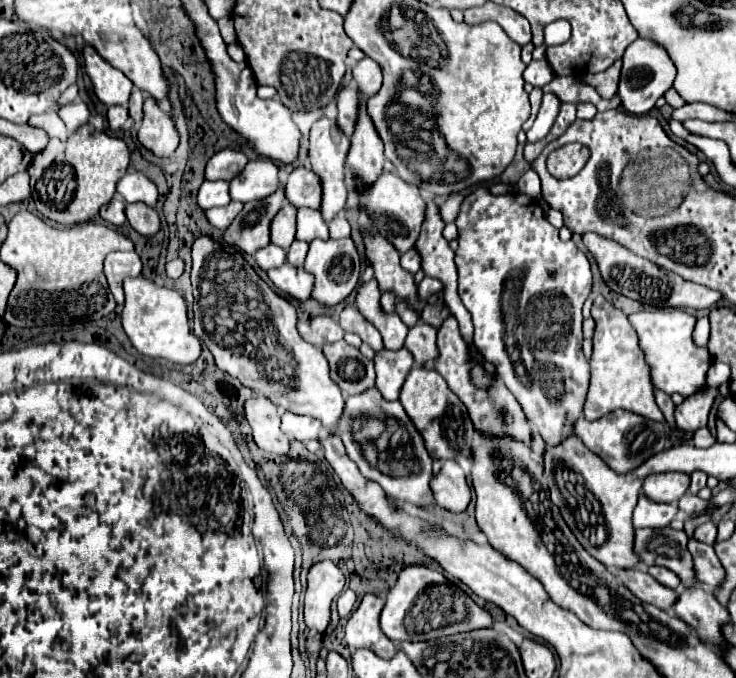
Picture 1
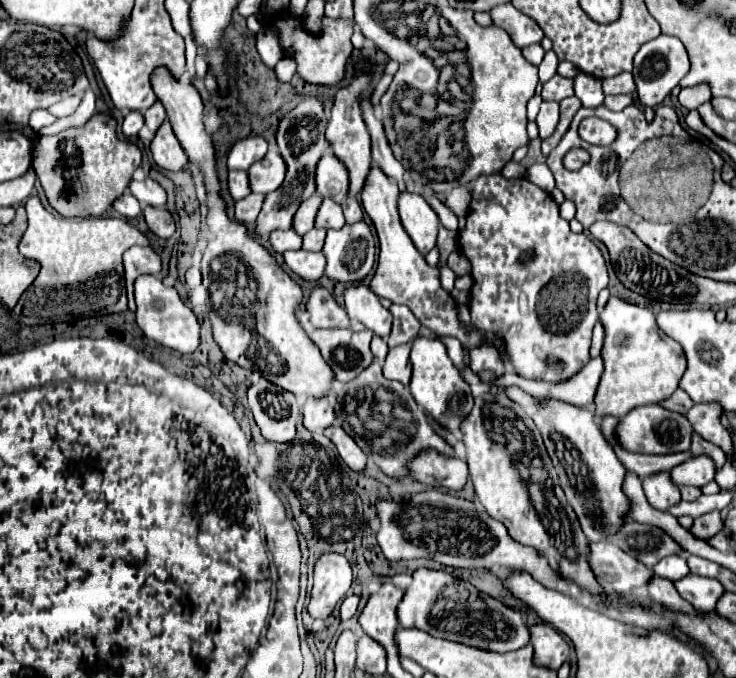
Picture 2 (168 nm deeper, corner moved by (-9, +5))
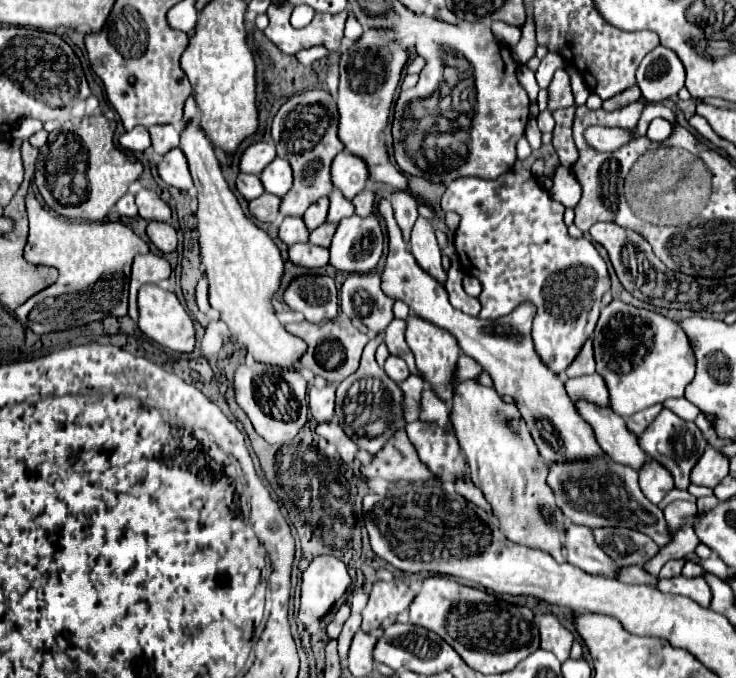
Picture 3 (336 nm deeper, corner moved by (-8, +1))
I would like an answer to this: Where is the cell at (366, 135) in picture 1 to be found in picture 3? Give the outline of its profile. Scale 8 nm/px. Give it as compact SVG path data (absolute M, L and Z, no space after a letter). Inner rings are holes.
M387 198L377 200L377 214L385 220L387 236L389 236L389 254L385 262L385 270L381 274L381 288L387 296L393 300L403 300L411 312L439 328L445 328L451 336L455 336L459 348L465 356L473 358L483 370L489 372L493 378L493 386L499 394L509 394L523 420L527 422L531 436L541 452L541 456L549 462L577 462L577 460L591 460L591 458L607 458L605 452L601 452L595 432L591 424L583 420L577 406L569 400L563 382L539 360L539 356L533 350L531 342L531 322L535 316L533 304L519 304L515 312L507 314L501 320L477 320L465 312L459 312L451 306L449 294L439 280L435 280L431 274L423 272L423 268L417 266L417 260L409 252L409 244L403 240L401 228L395 224L393 208Z

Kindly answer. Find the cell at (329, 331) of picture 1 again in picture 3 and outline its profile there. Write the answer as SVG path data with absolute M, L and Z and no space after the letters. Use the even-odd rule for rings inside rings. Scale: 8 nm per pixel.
M299 276L285 290L285 302L291 310L305 314L309 322L333 320L339 312L337 288L329 276Z

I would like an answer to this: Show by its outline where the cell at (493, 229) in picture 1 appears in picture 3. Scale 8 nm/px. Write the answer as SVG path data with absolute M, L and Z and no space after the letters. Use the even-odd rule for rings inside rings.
M521 166L505 172L503 176L499 176L499 180L453 180L441 198L441 208L443 212L457 212L461 216L461 224L455 232L455 250L463 270L471 276L477 276L483 286L479 294L481 312L477 318L497 320L499 316L509 314L521 302L533 302L537 306L531 328L535 352L537 356L541 356L543 364L551 368L551 372L555 372L557 376L565 374L565 370L581 352L583 342L591 334L591 330L587 330L587 324L595 302L599 308L601 296L611 286L605 260L599 256L595 246L587 238L575 240L567 234L567 226L563 222L565 206L551 200L549 192L541 188L533 174Z

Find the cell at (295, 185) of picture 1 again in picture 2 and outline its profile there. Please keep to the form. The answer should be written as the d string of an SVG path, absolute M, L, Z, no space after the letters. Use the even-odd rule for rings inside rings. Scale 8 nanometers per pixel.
M332 150L324 152L320 164L316 168L316 186L324 198L332 198L336 202L344 202L348 194L348 170L346 166L334 156Z

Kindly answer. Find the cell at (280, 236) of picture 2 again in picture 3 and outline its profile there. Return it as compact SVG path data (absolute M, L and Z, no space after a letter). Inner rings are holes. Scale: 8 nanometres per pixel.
M287 216L283 218L281 226L279 226L279 240L287 246L291 244L299 244L299 242L307 242L309 238L309 230L303 224L303 218L293 218Z

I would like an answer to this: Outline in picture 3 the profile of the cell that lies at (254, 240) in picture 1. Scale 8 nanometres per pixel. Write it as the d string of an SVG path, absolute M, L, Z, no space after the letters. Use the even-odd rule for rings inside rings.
M317 88L303 94L291 96L273 118L271 136L277 142L277 156L287 158L293 168L293 186L281 196L279 214L281 216L303 216L303 212L317 202L321 196L327 196L333 186L329 178L331 160L343 150L343 144L337 138L337 106L335 98Z

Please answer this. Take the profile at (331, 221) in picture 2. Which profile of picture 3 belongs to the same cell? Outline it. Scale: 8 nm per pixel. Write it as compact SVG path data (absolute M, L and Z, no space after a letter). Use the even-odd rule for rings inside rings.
M333 190L329 194L329 214L327 214L327 222L333 222L337 224L341 218L347 218L347 216L353 216L353 204L349 200L345 200L341 196L339 190Z

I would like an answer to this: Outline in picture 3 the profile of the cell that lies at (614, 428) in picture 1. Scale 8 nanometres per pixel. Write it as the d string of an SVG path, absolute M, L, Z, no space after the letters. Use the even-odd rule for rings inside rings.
M663 408L659 412L659 416L639 434L639 446L643 448L643 452L647 452L653 460L663 464L671 472L675 488L687 490L689 484L691 484L689 482L689 472L695 466L695 462L699 460L699 456L703 454L703 450L707 446L707 440L703 438L701 430L695 426L695 422L685 422L683 418L679 418L671 410ZM671 438L673 438L673 444L671 444Z

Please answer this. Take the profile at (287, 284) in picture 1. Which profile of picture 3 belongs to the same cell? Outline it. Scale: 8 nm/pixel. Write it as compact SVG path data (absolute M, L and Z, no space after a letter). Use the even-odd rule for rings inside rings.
M293 244L289 246L289 258L297 266L305 268L323 268L329 262L329 250L315 244Z

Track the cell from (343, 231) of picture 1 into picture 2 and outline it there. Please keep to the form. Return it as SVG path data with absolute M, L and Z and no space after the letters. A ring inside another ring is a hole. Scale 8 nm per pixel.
M348 196L348 198L344 200L342 208L344 208L346 224L360 222L360 220L362 220L362 216L364 216L364 210L362 210L362 206L360 206L360 202L358 202L358 198L356 198L356 196Z

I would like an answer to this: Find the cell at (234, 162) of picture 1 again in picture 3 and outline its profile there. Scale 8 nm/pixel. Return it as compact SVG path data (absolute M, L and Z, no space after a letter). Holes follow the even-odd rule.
M255 142L245 148L239 158L239 170L245 174L261 174L263 168L275 158L275 144L273 142Z

